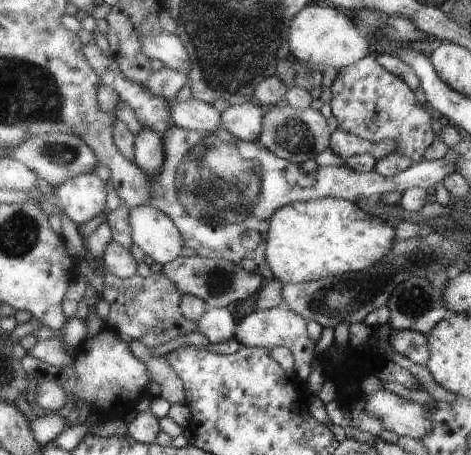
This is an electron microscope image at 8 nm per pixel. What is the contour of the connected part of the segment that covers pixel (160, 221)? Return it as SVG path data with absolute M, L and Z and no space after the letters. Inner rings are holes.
M151 206L129 207L131 240L146 256L162 265L180 257L184 247L180 231L164 212Z

